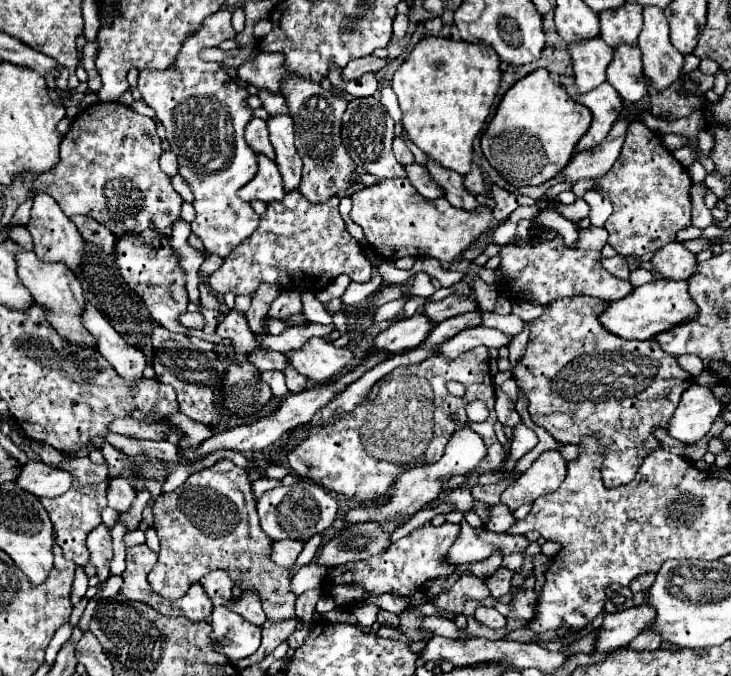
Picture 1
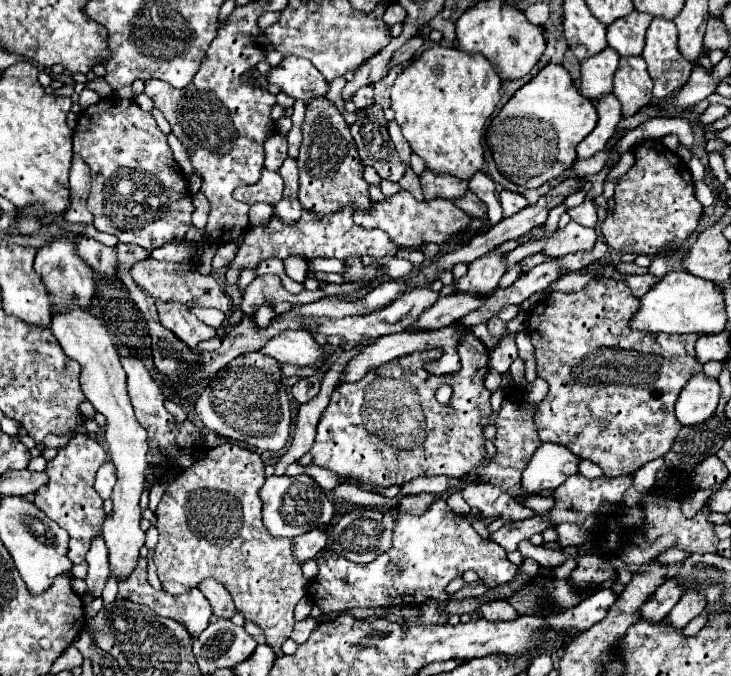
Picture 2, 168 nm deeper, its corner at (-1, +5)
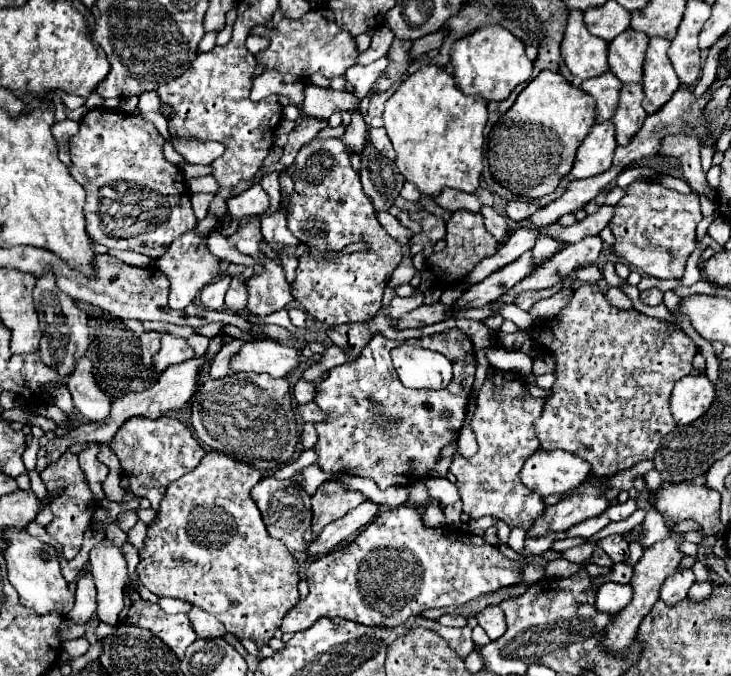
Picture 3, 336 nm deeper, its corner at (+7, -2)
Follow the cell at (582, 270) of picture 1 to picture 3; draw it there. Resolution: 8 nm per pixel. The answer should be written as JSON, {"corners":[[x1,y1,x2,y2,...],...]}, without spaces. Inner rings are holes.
{"corners":[[649,289,641,293,641,301,645,305,661,305,663,303,663,293,659,289]]}

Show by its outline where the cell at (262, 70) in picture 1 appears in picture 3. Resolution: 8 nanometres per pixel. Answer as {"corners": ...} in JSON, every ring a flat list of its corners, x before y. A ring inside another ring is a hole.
{"corners":[[315,85,305,87,305,101,303,101,303,111,309,117,315,119,329,119,335,111,347,111,353,113,357,111,359,105,355,103,355,95,347,91,333,91,333,89,321,89]]}

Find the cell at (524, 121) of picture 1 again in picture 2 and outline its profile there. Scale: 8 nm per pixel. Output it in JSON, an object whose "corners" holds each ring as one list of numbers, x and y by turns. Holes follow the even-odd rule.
{"corners":[[547,64,529,84,519,88,487,128,487,144,499,172,511,182,537,188,561,176,577,158,577,144,595,128,597,112,591,100,579,94,561,64]]}

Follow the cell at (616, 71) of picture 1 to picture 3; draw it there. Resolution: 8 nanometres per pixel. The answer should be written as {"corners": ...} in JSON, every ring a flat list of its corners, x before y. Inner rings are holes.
{"corners":[[623,85,619,107,613,115,617,145,627,145,633,139,633,135,641,129,643,119,647,117,645,109,641,107,641,101,643,101,641,85]]}

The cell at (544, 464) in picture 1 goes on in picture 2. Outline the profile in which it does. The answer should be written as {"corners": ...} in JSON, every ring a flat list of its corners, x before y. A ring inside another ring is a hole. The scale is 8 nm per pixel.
{"corners":[[541,444,533,454,531,462,523,470,523,492,525,494,545,494,561,486,567,476,575,474,579,466,579,456,569,448,557,444]]}

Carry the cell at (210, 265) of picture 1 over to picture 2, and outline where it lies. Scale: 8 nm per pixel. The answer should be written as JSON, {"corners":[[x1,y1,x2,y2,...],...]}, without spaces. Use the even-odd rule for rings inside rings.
{"corners":[[231,242,231,244,221,244,215,252,215,258,213,258,213,268,219,270,223,266,227,266,233,258,235,258,235,252,237,252,239,244,237,242]]}

